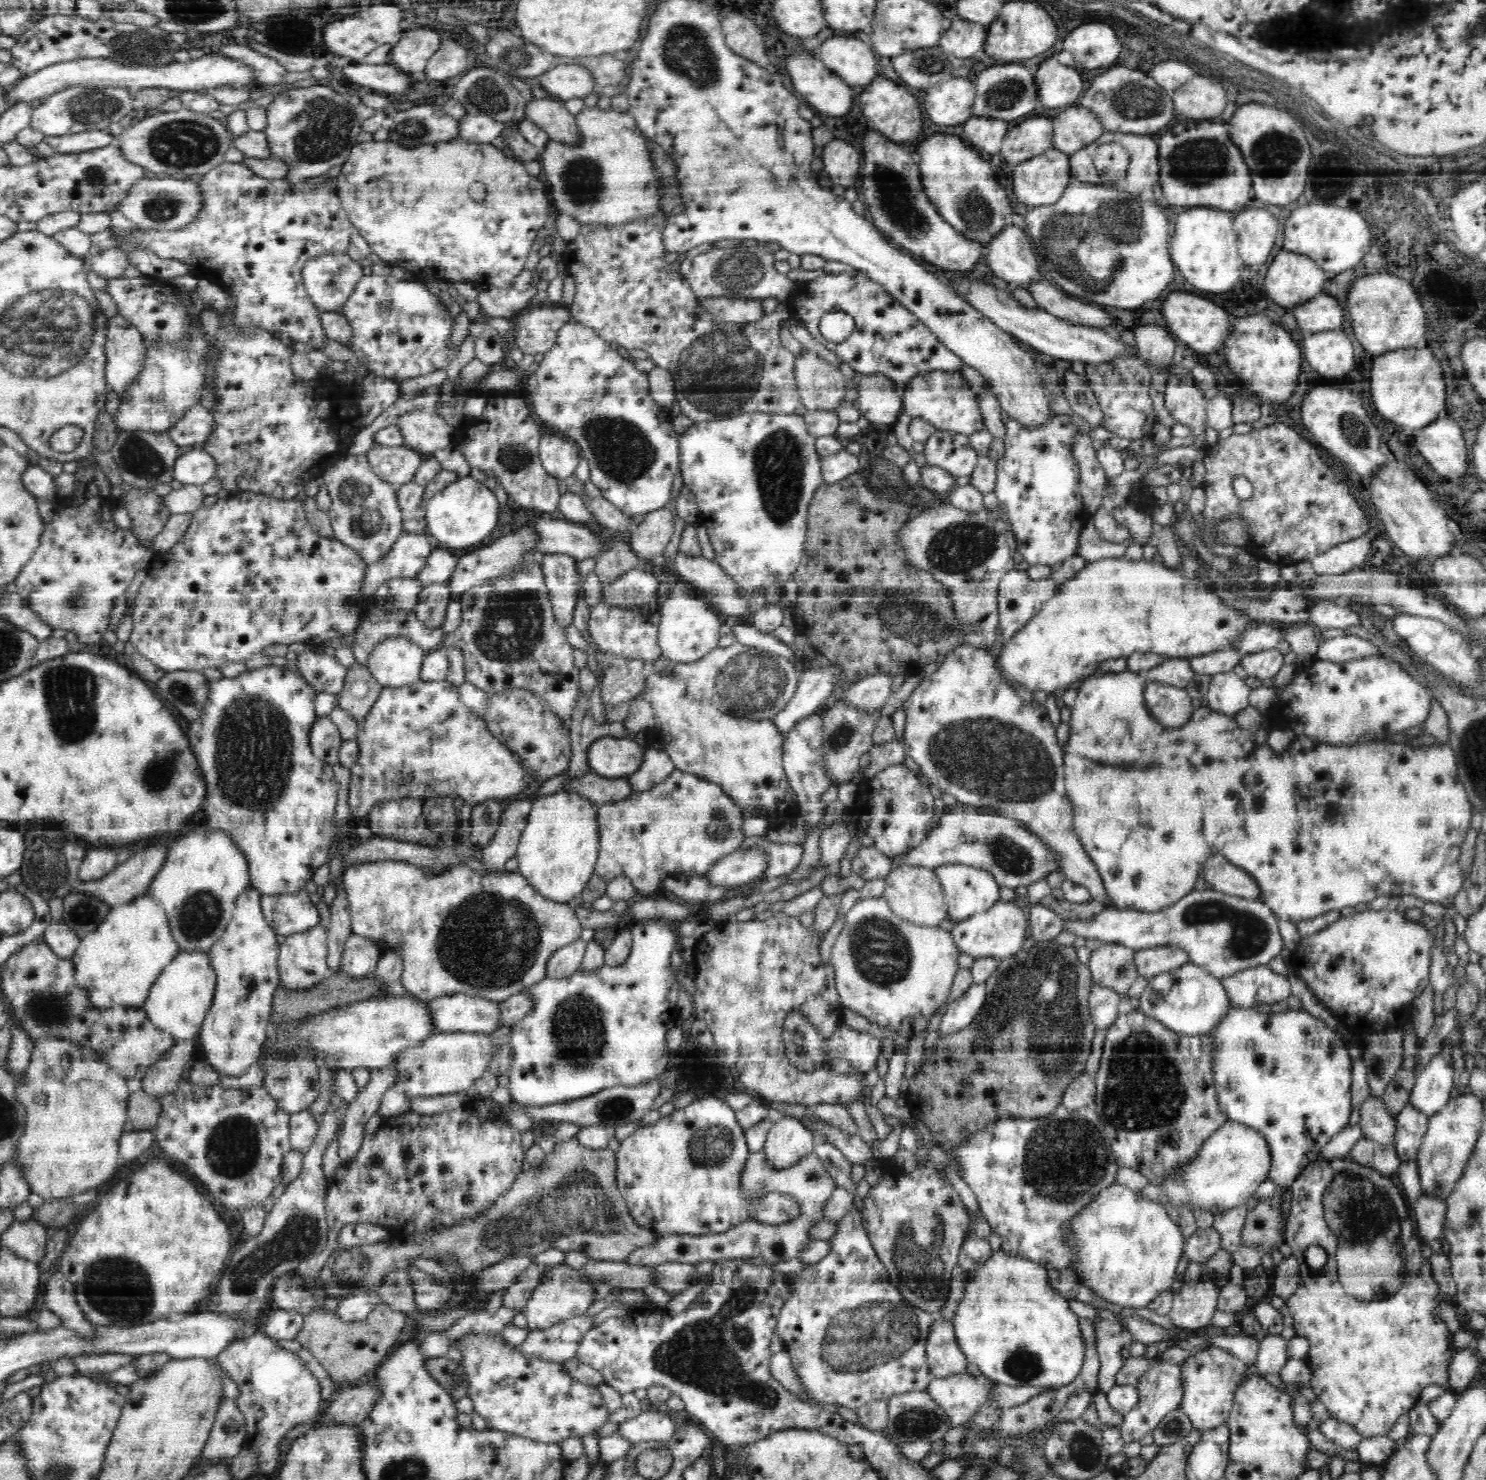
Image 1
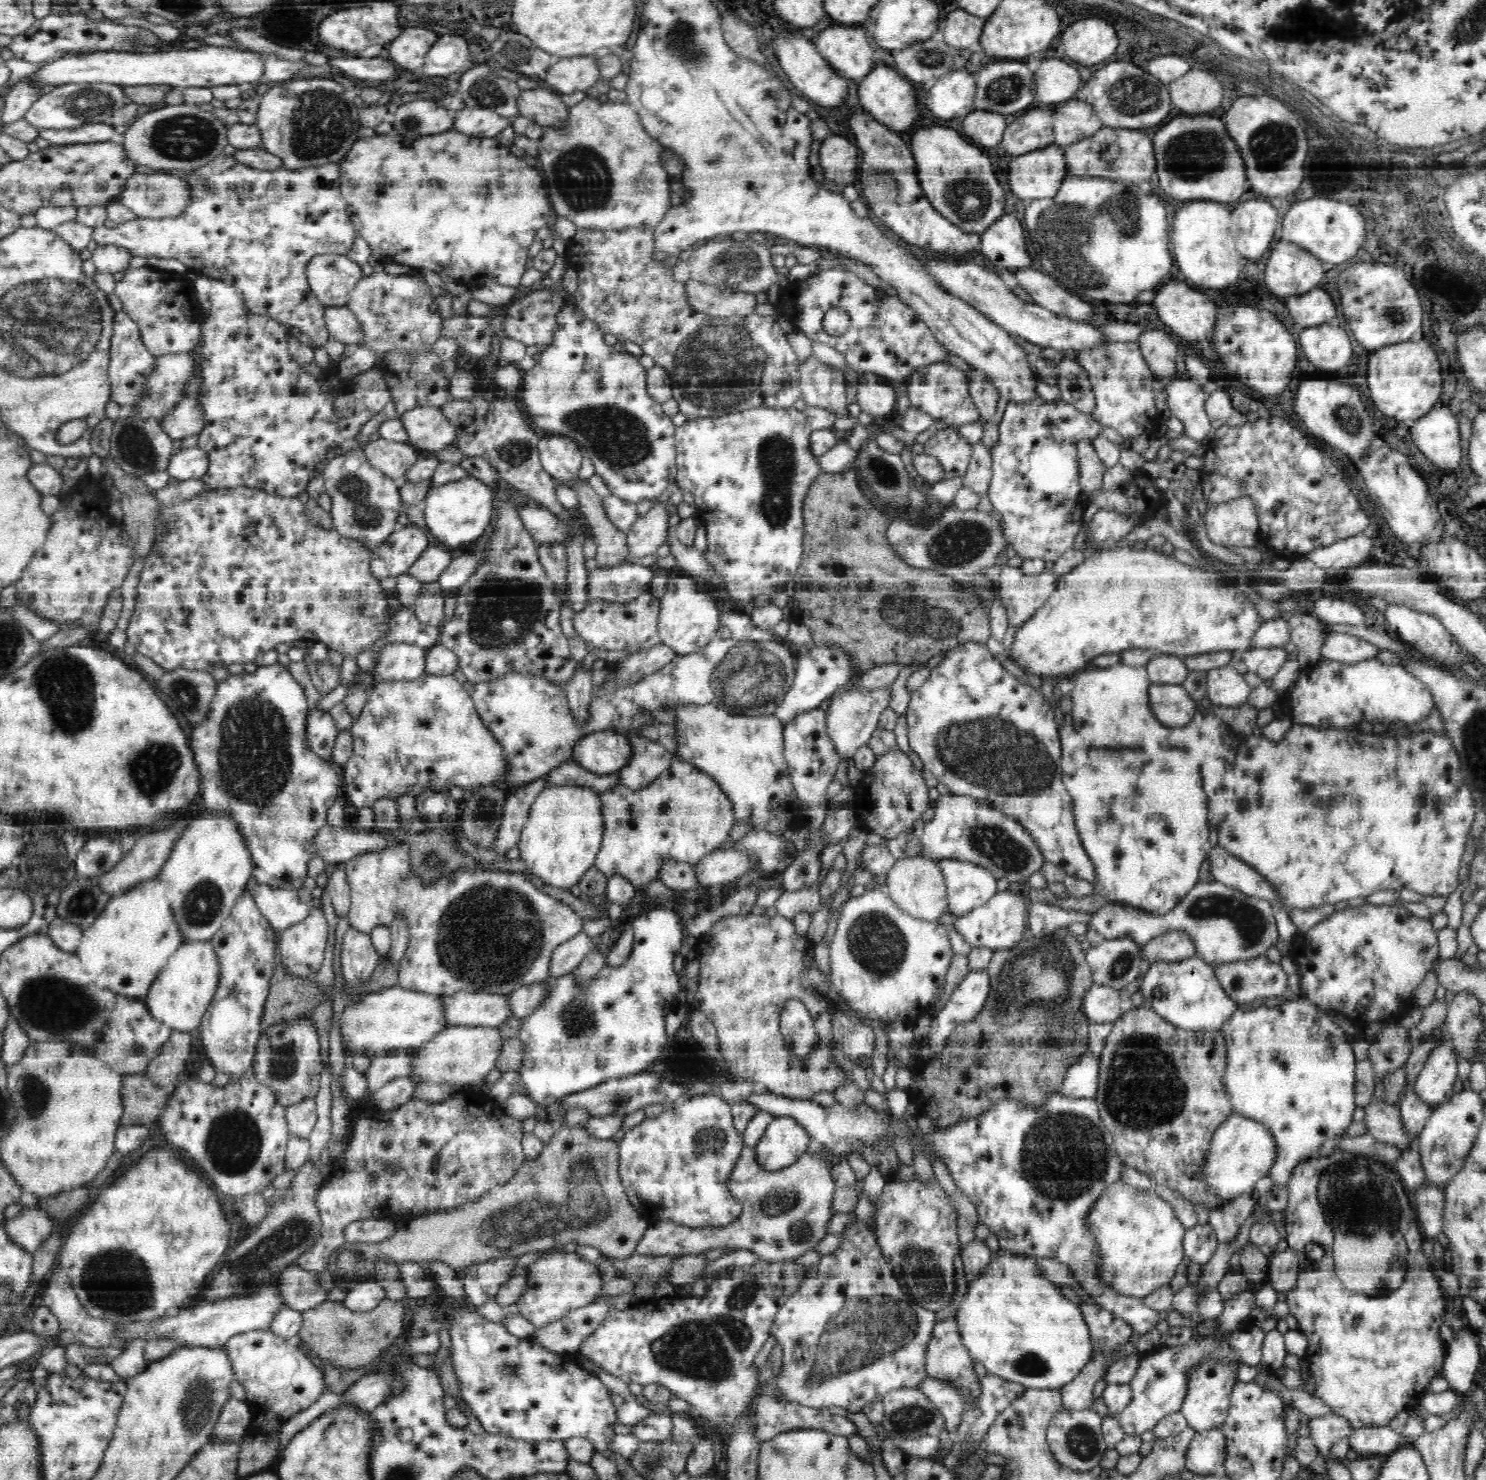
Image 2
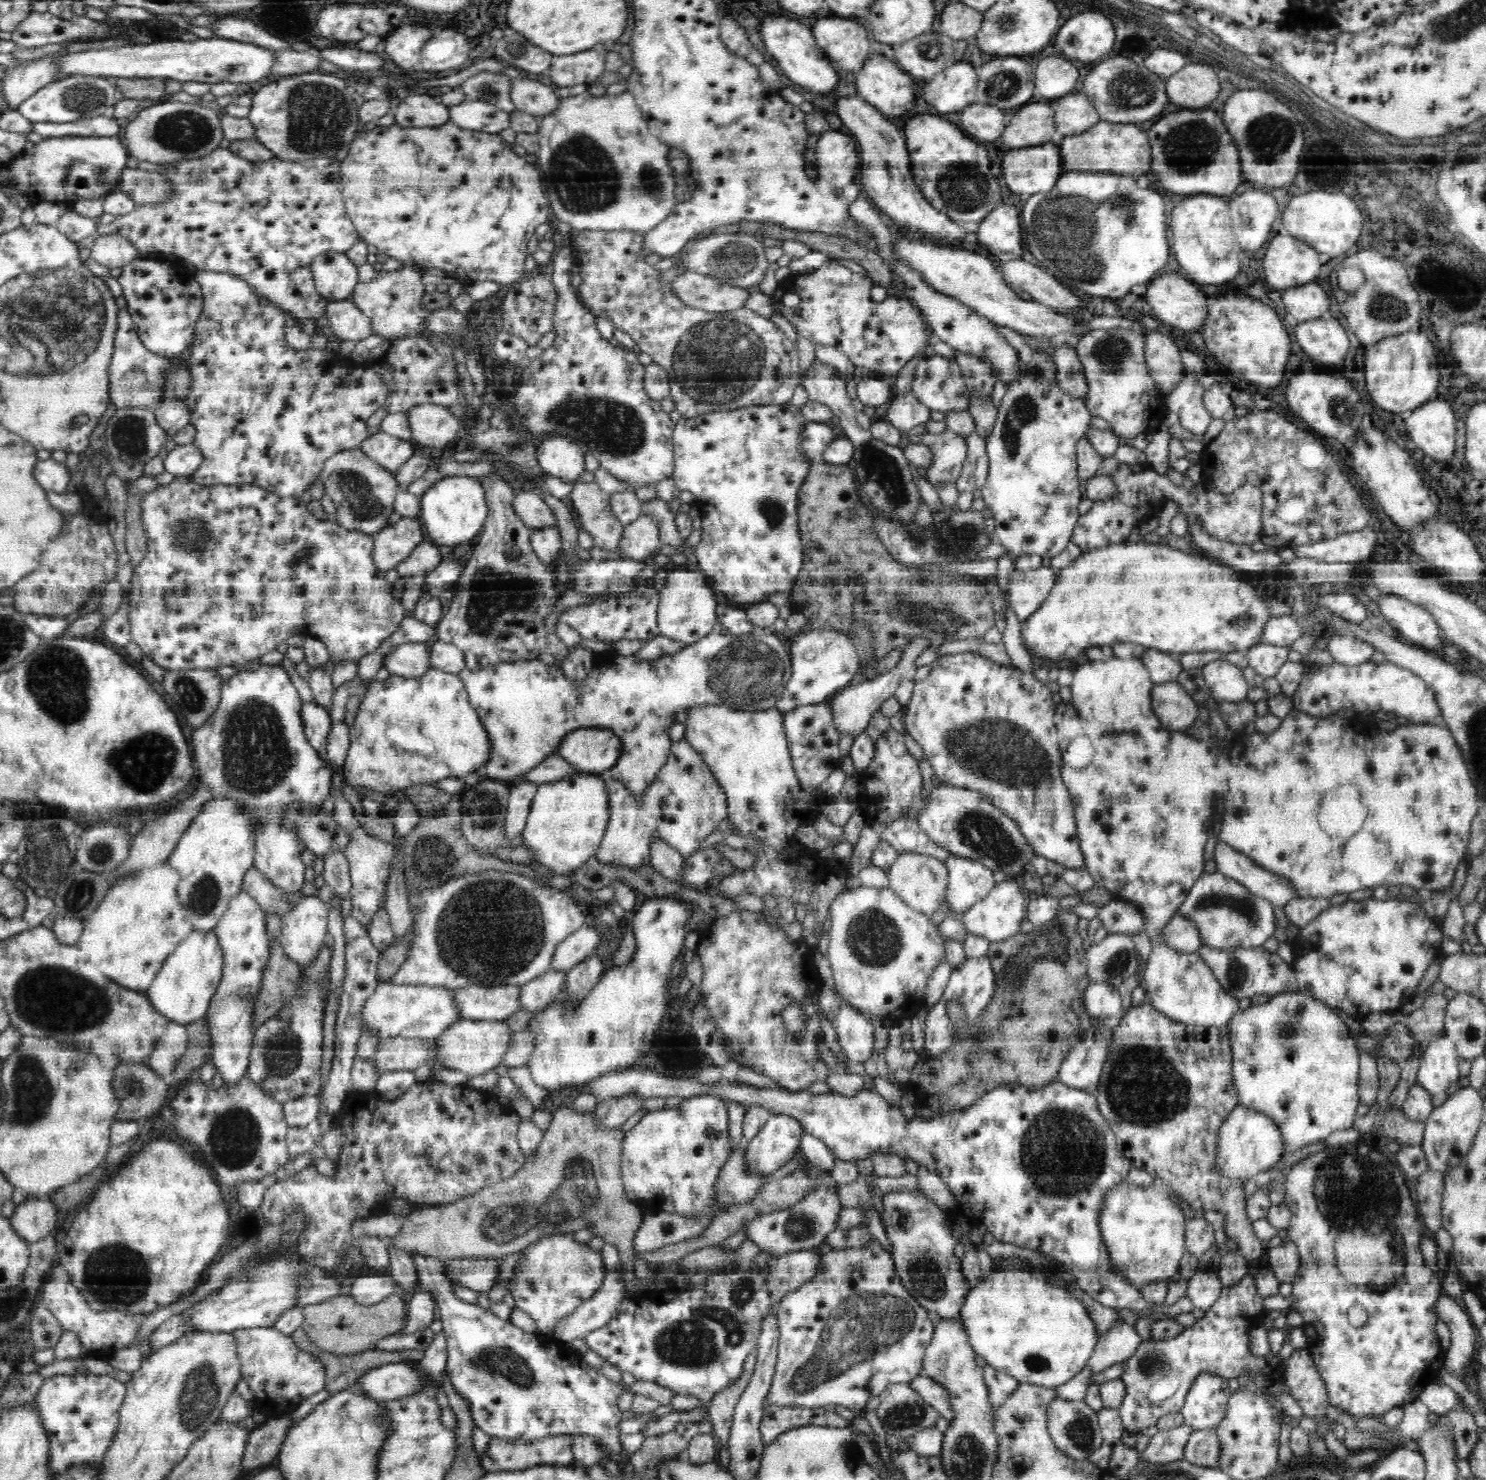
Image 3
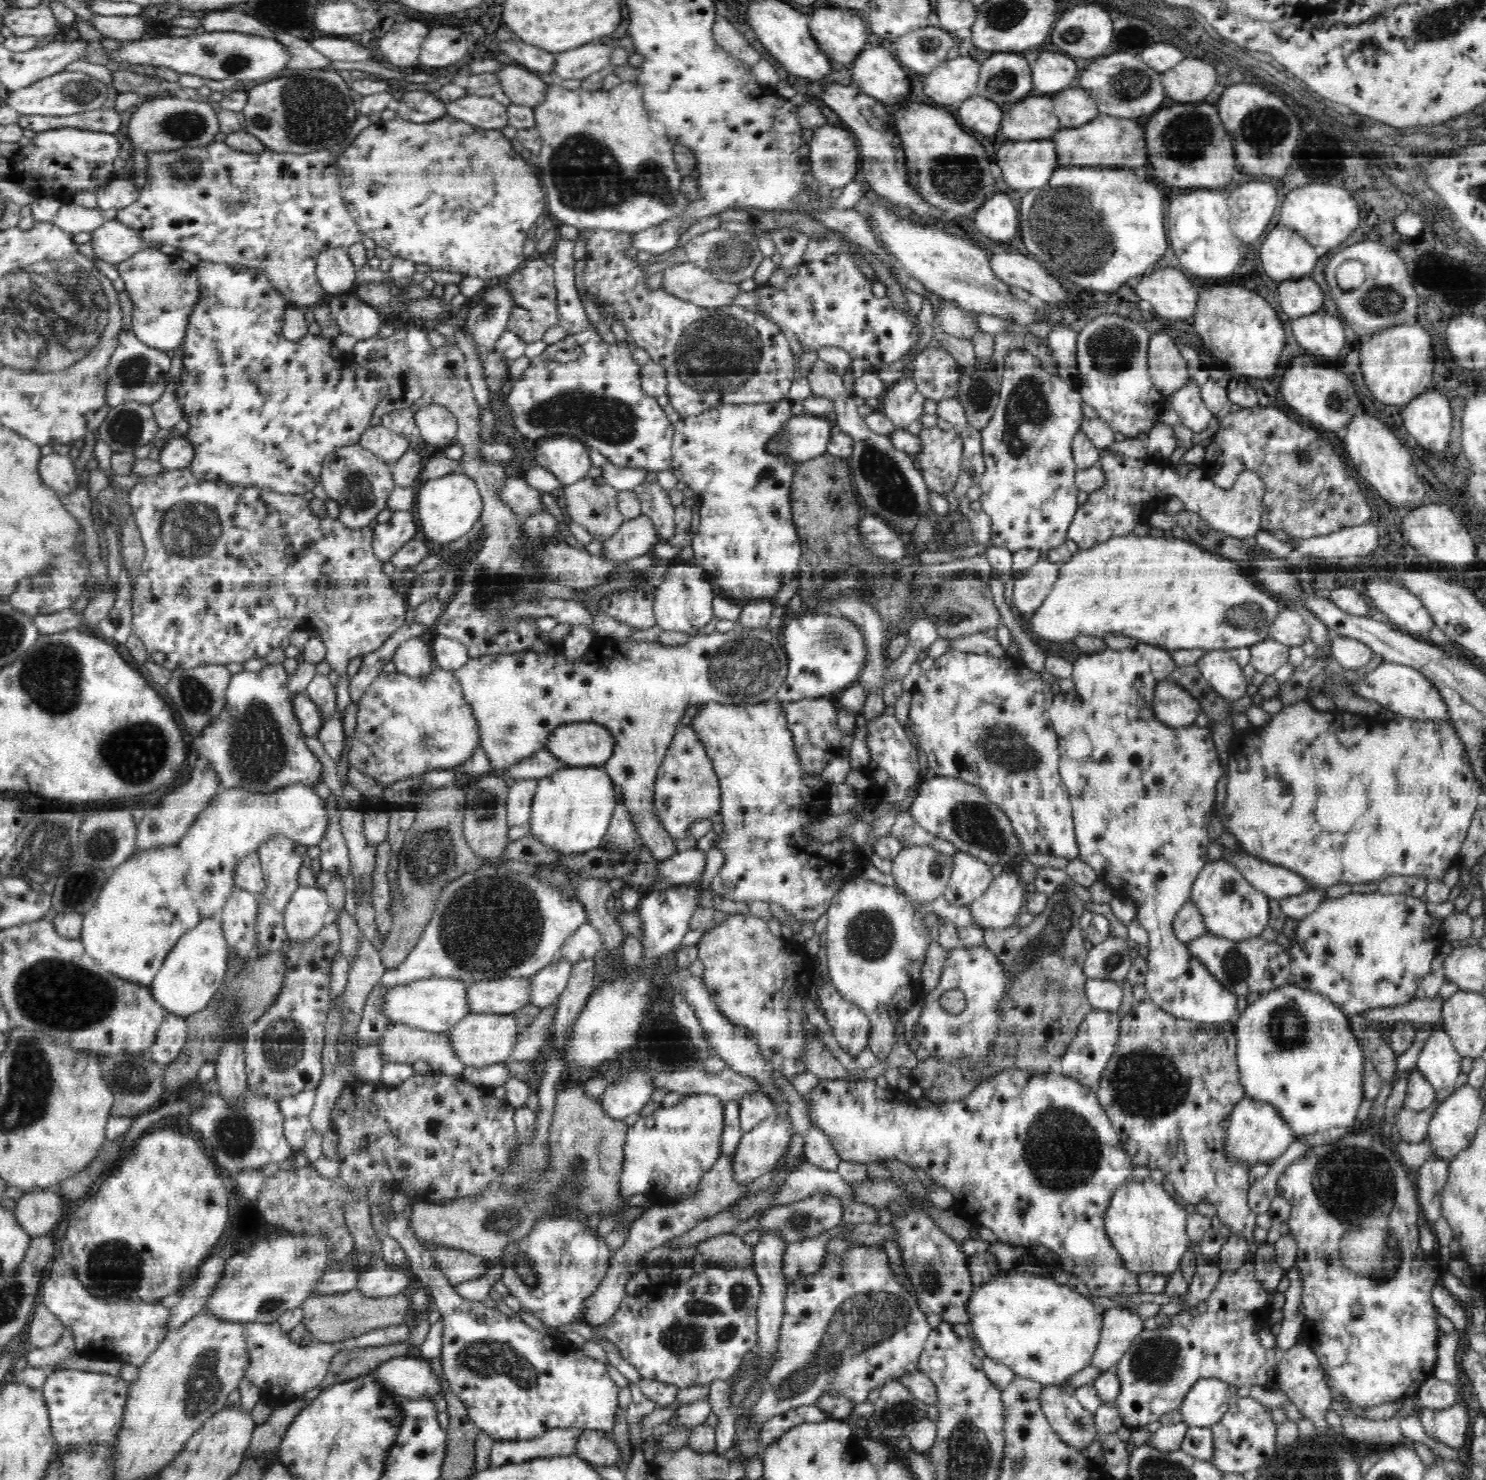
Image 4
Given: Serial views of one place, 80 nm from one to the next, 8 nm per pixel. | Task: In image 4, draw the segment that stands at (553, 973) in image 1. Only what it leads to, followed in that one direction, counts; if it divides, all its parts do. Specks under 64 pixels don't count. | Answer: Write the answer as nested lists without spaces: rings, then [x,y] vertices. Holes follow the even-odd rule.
[[[589,922],[581,924],[578,930],[562,944],[557,960],[568,959],[573,963],[590,959],[603,948],[602,933]]]

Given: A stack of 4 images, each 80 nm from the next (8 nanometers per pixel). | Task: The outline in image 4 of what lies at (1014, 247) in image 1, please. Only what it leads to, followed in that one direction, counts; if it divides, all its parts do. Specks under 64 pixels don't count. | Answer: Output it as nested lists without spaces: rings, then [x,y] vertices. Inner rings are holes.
[[[1002,192],[992,196],[978,210],[974,226],[992,240],[1010,242],[1018,232],[1018,210],[1012,204],[1012,198]]]

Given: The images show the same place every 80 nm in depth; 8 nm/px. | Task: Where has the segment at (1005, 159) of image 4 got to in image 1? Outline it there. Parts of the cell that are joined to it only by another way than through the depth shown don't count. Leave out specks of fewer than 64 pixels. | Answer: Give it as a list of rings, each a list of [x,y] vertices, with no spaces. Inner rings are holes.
[[[1050,149],[1046,154],[1016,165],[1014,174],[1012,174],[1016,198],[1020,202],[1028,204],[1028,207],[1051,205],[1053,202],[1058,201],[1063,196],[1064,190],[1072,183],[1069,157],[1060,150]]]

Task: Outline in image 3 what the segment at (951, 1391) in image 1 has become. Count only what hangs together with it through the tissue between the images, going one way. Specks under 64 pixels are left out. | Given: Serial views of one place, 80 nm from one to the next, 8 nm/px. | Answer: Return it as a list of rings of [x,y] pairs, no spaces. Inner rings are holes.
[[[920,1374],[914,1381],[909,1382],[913,1388],[928,1404],[932,1405],[948,1422],[954,1420],[955,1411],[951,1409],[950,1394],[944,1386],[932,1380],[925,1374]]]

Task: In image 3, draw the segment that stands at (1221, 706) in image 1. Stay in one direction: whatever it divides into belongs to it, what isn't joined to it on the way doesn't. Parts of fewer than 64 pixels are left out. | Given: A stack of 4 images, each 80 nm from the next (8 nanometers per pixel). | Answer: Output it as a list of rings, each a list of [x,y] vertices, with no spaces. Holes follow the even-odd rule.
[[[1225,658],[1208,662],[1201,671],[1216,701],[1240,702],[1248,696],[1251,686],[1244,679],[1243,670]]]

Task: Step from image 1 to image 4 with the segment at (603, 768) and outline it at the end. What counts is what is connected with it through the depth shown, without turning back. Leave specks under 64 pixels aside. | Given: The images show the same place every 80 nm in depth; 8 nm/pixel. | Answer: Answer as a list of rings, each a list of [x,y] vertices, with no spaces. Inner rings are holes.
[[[564,726],[552,738],[551,753],[576,768],[605,768],[614,748],[614,735],[602,726]]]

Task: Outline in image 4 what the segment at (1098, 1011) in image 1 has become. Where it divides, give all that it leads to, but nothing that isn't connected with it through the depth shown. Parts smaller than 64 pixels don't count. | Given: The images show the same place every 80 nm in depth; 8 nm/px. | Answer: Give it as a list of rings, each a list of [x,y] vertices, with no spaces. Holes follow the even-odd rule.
[[[1087,979],[1085,994],[1094,1009],[1112,1012],[1122,1004],[1122,987],[1118,981]]]

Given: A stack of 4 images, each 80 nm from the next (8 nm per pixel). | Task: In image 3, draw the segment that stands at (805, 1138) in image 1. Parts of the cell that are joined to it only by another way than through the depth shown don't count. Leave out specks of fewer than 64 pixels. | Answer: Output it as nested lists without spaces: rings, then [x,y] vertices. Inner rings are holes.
[[[773,1113],[747,1144],[746,1169],[752,1175],[769,1175],[782,1168],[800,1147],[804,1132],[801,1123],[785,1114]]]

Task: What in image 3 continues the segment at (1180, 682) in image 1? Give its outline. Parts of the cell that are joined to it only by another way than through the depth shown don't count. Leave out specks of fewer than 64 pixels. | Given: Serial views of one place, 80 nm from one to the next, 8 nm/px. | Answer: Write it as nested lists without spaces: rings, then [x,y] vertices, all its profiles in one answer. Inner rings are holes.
[[[1147,649],[1141,662],[1146,665],[1154,684],[1172,682],[1184,669],[1181,665],[1180,653],[1161,653],[1158,650]]]

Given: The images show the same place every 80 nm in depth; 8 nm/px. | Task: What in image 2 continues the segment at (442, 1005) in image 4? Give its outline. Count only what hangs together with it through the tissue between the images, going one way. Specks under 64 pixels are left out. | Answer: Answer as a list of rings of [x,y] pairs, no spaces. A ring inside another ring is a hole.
[[[399,985],[364,994],[358,1003],[344,1008],[340,1018],[342,1038],[348,1042],[352,1056],[368,1056],[370,1061],[393,1050],[421,1047],[446,1028],[441,999],[442,995],[406,990]]]

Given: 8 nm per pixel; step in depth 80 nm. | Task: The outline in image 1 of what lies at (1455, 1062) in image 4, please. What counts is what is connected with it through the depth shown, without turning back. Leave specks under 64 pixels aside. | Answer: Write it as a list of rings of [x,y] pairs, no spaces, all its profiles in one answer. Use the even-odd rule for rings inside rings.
[[[1447,1054],[1434,1056],[1418,1074],[1409,1102],[1429,1118],[1444,1110],[1444,1106],[1456,1094],[1454,1075],[1457,1073],[1450,1064]]]

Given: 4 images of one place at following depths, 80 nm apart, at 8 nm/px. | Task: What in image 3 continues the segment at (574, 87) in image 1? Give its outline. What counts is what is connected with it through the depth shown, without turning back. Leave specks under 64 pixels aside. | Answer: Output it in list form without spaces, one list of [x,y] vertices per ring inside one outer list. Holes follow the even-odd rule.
[[[608,49],[583,50],[569,55],[554,55],[549,68],[554,87],[592,84],[604,74],[604,58]]]

